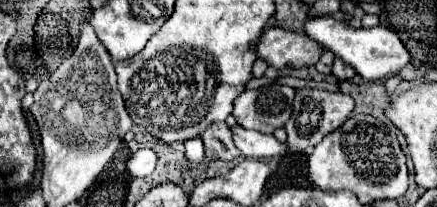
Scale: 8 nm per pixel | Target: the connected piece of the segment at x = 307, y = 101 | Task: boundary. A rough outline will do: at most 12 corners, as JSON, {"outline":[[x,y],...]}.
{"outline":[[296,89],[284,125],[288,149],[306,153],[340,127],[354,99],[340,91]]}

